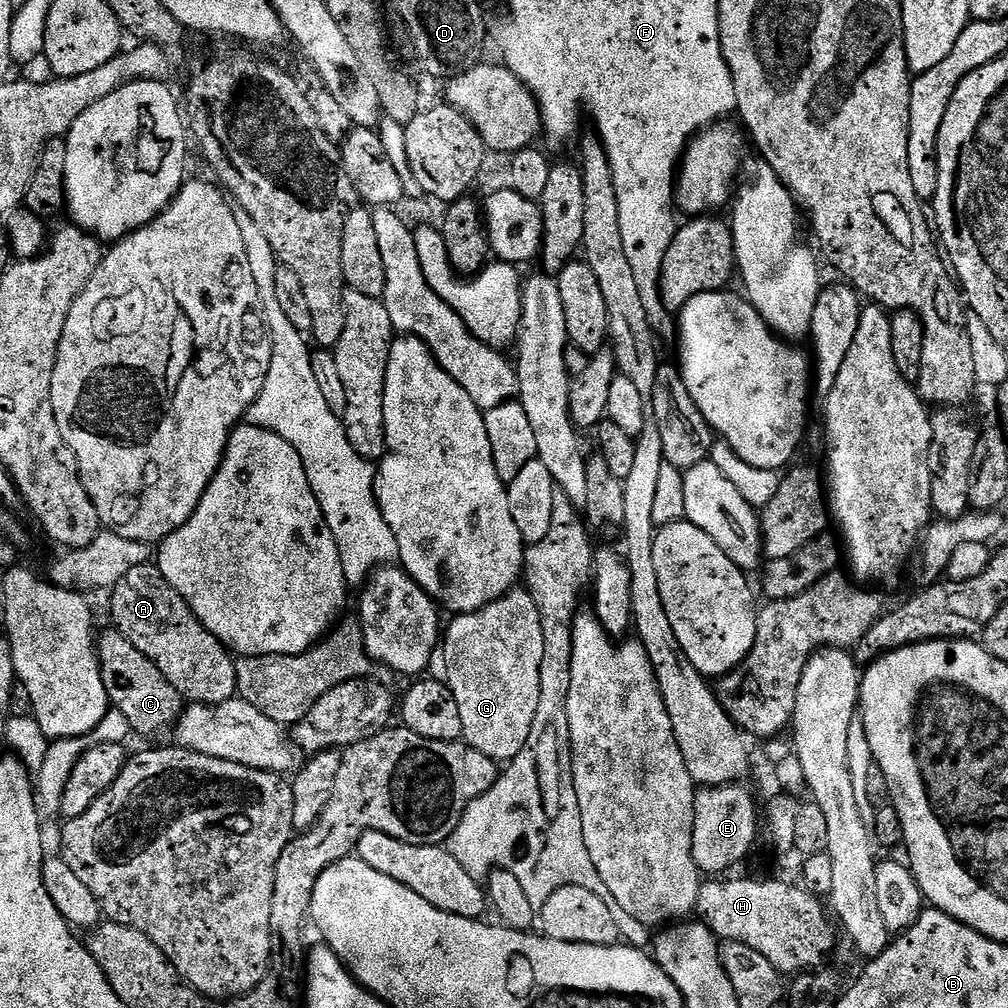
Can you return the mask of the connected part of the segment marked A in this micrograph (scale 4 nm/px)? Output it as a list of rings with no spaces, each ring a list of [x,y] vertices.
[[[155,563],[127,571],[122,580],[111,587],[110,595],[115,631],[121,632],[134,650],[142,650],[142,654],[162,670],[162,678],[166,678],[185,701],[214,705],[237,695],[233,653],[198,622],[194,610],[190,610],[182,594],[162,578],[162,570]]]

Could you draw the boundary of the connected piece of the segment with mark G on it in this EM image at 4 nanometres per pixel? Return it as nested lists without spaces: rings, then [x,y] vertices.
[[[517,586],[507,592],[502,598],[490,602],[486,607],[479,608],[477,612],[466,612],[455,617],[452,625],[447,625],[442,636],[442,651],[446,654],[446,666],[448,667],[447,686],[454,694],[454,702],[458,702],[458,711],[462,717],[463,743],[468,744],[474,750],[489,756],[497,762],[511,762],[526,746],[526,738],[530,738],[530,726],[534,726],[534,714],[538,714],[538,694],[540,693],[540,667],[542,666],[542,622],[540,611],[535,605],[534,598],[524,586]]]

